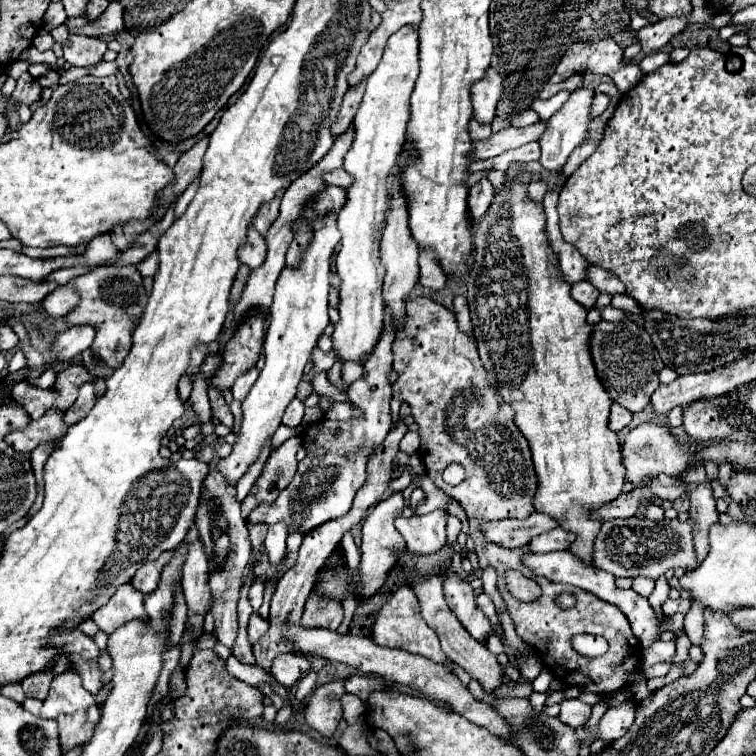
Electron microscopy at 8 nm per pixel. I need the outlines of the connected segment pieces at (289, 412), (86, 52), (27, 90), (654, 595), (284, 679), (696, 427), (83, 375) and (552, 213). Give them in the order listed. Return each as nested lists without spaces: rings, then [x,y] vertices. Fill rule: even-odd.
[[[294,397],[290,401],[290,405],[286,407],[284,411],[284,417],[282,417],[282,423],[288,425],[288,427],[298,427],[302,423],[302,415],[304,415],[304,405],[298,397]]]
[[[70,35],[64,45],[64,59],[70,65],[76,67],[96,67],[104,53],[106,53],[106,41],[98,39],[98,37],[82,37],[82,35]]]
[[[22,73],[18,77],[18,83],[16,83],[16,89],[12,93],[12,99],[18,101],[18,103],[24,103],[24,105],[32,105],[40,99],[40,83],[36,77],[32,77],[30,73]]]
[[[660,576],[656,582],[655,587],[648,600],[653,607],[657,619],[661,619],[662,604],[669,598],[670,586],[664,576]]]
[[[282,653],[272,661],[272,677],[286,689],[298,683],[306,671],[310,671],[310,663],[300,653]]]
[[[718,399],[696,401],[684,409],[684,423],[682,427],[694,441],[712,441],[718,443],[720,439],[728,439],[734,433],[734,427],[728,425],[724,417],[724,407]]]
[[[70,365],[64,371],[60,371],[56,375],[56,383],[52,387],[52,391],[56,393],[54,407],[60,411],[66,411],[68,407],[72,407],[78,397],[78,387],[86,382],[94,383],[97,399],[106,392],[104,380],[93,377],[82,365]]]
[[[560,187],[556,191],[546,193],[542,205],[544,205],[544,215],[546,215],[546,233],[552,251],[558,255],[558,271],[562,273],[562,279],[568,283],[576,283],[584,279],[584,271],[590,265],[576,247],[564,241],[560,227],[558,227],[558,211],[556,211],[556,201],[558,201]]]

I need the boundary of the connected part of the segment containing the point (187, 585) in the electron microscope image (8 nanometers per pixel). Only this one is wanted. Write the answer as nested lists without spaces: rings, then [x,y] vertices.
[[[196,529],[186,535],[188,541],[188,557],[182,571],[182,589],[184,599],[190,613],[206,617],[208,603],[212,599],[210,587],[208,587],[208,559],[204,555],[200,535]]]

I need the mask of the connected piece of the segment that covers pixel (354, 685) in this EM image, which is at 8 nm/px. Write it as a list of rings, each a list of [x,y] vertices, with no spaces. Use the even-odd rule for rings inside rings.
[[[352,675],[352,677],[346,679],[344,687],[346,687],[348,693],[358,695],[362,701],[366,701],[368,695],[370,695],[374,689],[384,689],[386,685],[384,685],[380,679],[372,679],[372,677],[366,677],[366,675]]]

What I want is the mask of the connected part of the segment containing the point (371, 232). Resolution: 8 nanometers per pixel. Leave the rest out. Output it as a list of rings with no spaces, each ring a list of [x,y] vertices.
[[[404,25],[404,29],[396,31],[386,47],[382,61],[378,63],[376,71],[368,77],[366,93],[360,103],[360,109],[356,113],[354,125],[356,125],[356,137],[350,147],[350,151],[344,157],[344,169],[356,179],[354,185],[348,189],[348,201],[342,207],[338,215],[338,229],[340,229],[340,249],[336,255],[336,271],[342,279],[340,287],[340,323],[336,325],[332,333],[334,351],[342,361],[360,361],[366,353],[372,353],[382,331],[382,279],[384,279],[384,267],[380,263],[380,247],[376,243],[376,231],[380,223],[384,221],[386,211],[386,177],[390,175],[392,167],[396,165],[398,153],[404,145],[404,131],[408,123],[408,109],[410,109],[410,95],[414,91],[414,83],[418,79],[418,25]]]

